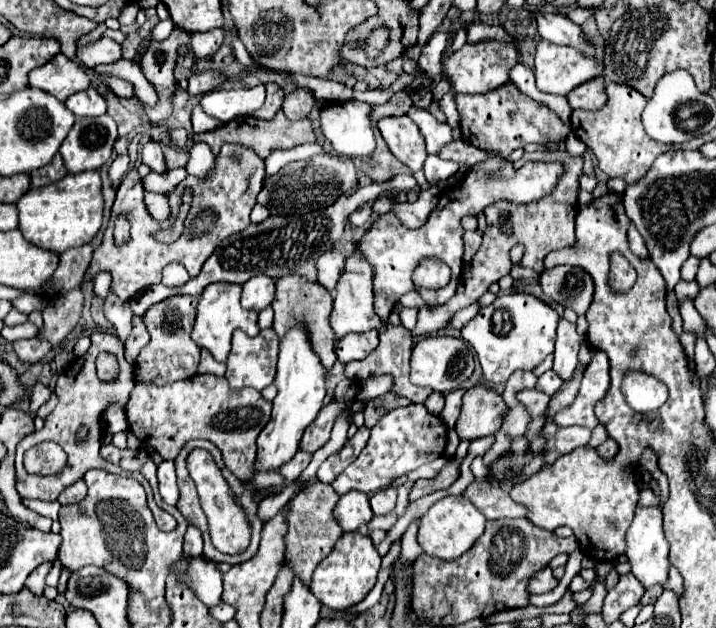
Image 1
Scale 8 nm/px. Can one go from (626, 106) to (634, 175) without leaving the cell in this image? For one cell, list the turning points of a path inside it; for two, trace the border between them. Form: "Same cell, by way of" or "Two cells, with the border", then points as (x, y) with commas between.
Same cell, by way of (620, 122)

